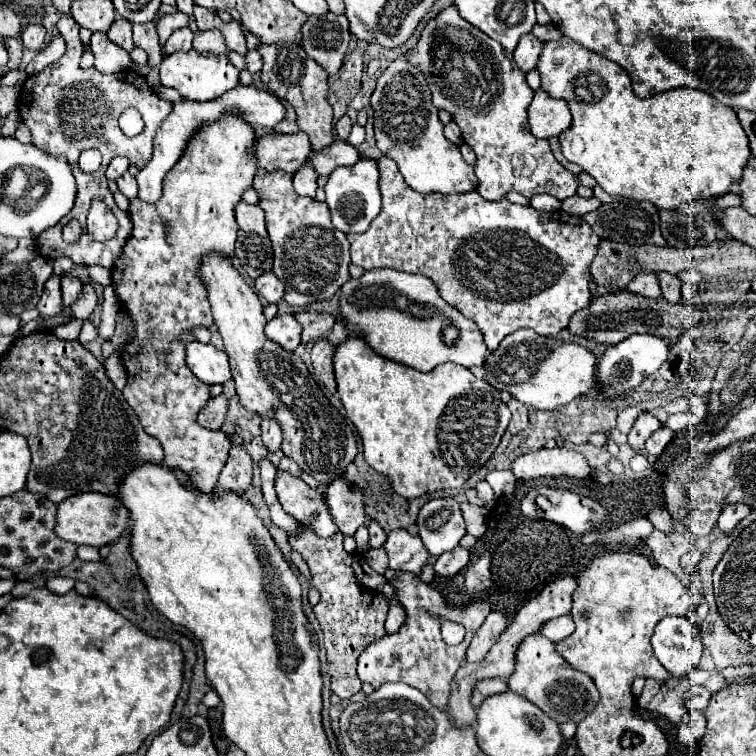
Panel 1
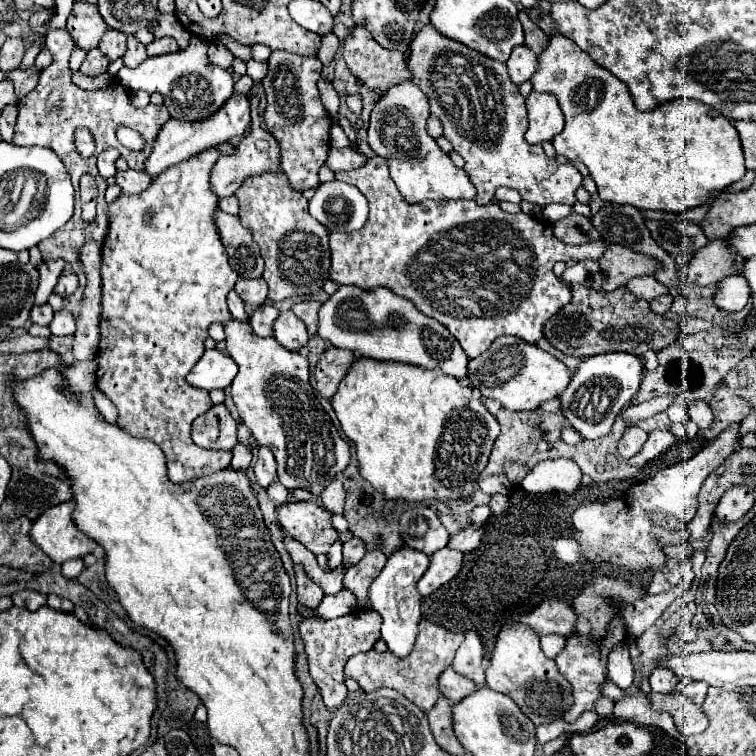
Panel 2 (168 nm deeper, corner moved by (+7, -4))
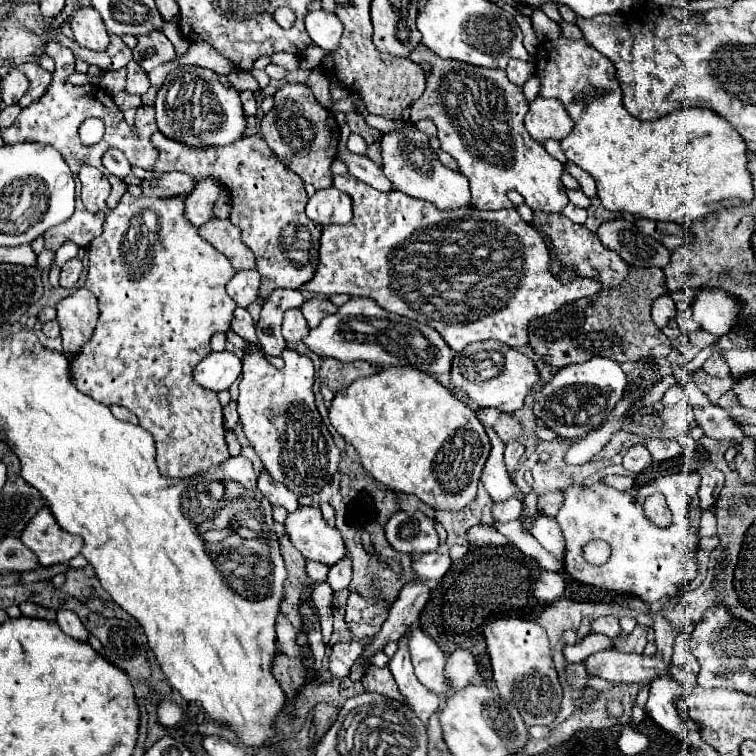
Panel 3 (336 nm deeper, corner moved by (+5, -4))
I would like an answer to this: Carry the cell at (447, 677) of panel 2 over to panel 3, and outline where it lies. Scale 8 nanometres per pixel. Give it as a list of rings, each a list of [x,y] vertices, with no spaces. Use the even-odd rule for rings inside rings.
[[[414,626],[408,634],[408,652],[412,656],[410,660],[414,664],[414,674],[418,680],[440,696],[448,692],[448,682],[444,676],[446,656],[418,626]]]

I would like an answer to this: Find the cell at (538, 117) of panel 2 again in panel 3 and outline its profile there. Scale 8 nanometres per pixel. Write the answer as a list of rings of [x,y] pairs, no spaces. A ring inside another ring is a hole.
[[[538,96],[534,102],[530,102],[530,110],[524,118],[524,126],[534,140],[546,142],[548,138],[554,140],[566,138],[572,132],[574,122],[560,104],[560,100],[554,98],[546,100]]]

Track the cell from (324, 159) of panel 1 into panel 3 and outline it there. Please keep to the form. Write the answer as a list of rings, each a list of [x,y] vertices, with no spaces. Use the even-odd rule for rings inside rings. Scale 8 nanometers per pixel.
[[[348,123],[340,127],[338,158],[346,162],[348,172],[350,172],[352,176],[356,176],[358,180],[370,184],[370,186],[376,188],[378,192],[390,192],[390,190],[394,190],[394,186],[390,184],[390,180],[386,180],[386,176],[382,174],[382,170],[380,170],[372,160],[368,160],[366,156],[356,156],[356,154],[352,154],[352,152],[346,150],[346,142],[350,134],[351,129]]]

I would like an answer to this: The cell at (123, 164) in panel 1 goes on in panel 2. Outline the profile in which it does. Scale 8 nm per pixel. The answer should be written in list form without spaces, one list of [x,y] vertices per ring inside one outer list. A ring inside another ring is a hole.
[[[108,148],[98,156],[98,172],[102,178],[112,178],[116,174],[118,156],[120,156],[120,152],[116,152],[114,148]]]

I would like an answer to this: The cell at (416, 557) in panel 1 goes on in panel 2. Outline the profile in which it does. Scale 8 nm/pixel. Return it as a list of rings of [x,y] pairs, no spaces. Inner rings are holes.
[[[402,546],[402,548],[398,548],[396,552],[392,552],[388,556],[384,570],[376,576],[376,580],[368,588],[370,606],[376,612],[380,612],[380,616],[384,618],[382,638],[386,640],[388,648],[396,656],[408,656],[410,650],[412,650],[412,646],[414,646],[416,628],[418,628],[418,622],[422,618],[422,612],[420,612],[420,594],[416,592],[416,582],[426,572],[428,564],[430,564],[430,556],[426,556],[424,552],[418,552],[414,548]]]

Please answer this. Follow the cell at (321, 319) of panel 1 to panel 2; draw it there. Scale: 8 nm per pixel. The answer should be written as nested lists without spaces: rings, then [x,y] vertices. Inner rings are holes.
[[[314,300],[300,302],[300,304],[292,306],[292,312],[306,324],[308,336],[316,334],[316,328],[318,328],[318,308],[320,308],[320,302],[314,302]]]

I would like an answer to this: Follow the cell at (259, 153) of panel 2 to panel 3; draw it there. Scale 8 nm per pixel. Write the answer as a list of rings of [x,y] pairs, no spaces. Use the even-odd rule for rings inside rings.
[[[204,178],[196,182],[194,192],[184,200],[186,220],[190,220],[190,224],[196,224],[196,228],[206,224],[214,216],[212,208],[222,192],[224,192],[224,186],[214,178]]]

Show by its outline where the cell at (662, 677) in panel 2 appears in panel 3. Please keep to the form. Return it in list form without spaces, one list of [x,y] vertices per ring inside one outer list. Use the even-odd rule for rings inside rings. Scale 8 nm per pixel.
[[[662,676],[654,680],[650,686],[646,712],[662,730],[678,736],[680,740],[686,740],[688,728],[676,710],[680,694],[682,694],[682,686],[670,676]]]

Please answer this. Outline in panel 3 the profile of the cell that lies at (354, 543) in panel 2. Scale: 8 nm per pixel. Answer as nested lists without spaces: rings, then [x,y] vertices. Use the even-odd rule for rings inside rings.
[[[342,558],[338,564],[330,566],[328,570],[328,584],[330,588],[336,592],[336,590],[342,590],[350,584],[350,578],[352,578],[352,562],[350,558]]]

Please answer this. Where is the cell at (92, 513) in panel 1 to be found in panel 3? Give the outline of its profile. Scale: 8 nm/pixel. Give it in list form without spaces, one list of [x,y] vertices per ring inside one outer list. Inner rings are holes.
[[[42,508],[42,512],[30,520],[20,540],[36,554],[40,566],[66,564],[82,550],[82,538],[60,530],[48,508]]]

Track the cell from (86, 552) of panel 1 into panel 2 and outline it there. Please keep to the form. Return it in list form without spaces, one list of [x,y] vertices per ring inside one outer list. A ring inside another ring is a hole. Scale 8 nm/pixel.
[[[78,558],[78,560],[68,560],[62,564],[62,574],[66,578],[76,578],[80,572],[84,570],[84,560]]]

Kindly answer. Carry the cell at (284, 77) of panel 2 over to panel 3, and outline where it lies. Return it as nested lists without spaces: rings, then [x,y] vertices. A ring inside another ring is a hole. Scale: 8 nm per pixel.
[[[286,84],[274,94],[274,108],[262,118],[262,138],[294,174],[316,190],[332,186],[330,164],[338,152],[340,126],[330,110],[326,110],[306,84]]]

